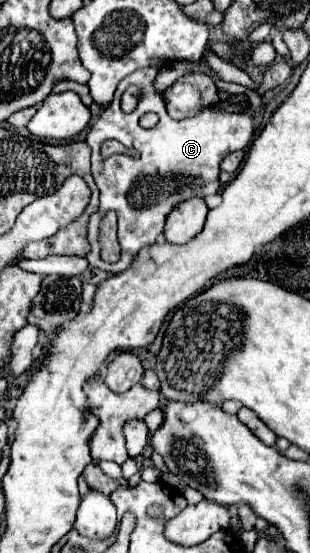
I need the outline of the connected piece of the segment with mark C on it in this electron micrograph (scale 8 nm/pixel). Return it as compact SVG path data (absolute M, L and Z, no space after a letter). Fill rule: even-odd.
M143 68L133 72L133 76L121 80L113 102L101 112L101 116L87 134L87 144L91 148L91 172L101 192L99 212L91 214L87 226L87 240L91 244L91 252L87 254L87 260L89 266L101 268L111 274L125 270L143 246L157 242L157 236L163 232L165 218L171 212L171 208L177 206L177 202L183 202L191 196L205 198L209 194L217 194L221 188L219 162L227 156L227 152L231 154L235 150L245 150L253 140L253 116L249 114L223 114L223 112L215 112L213 108L207 108L199 112L195 118L171 120L165 110L165 102L161 94L153 90L155 76L157 76L157 68ZM129 86L139 86L141 98L137 108L131 114L125 114L121 110L121 94ZM145 112L155 112L159 116L157 126L153 126L151 130L139 126L139 118ZM105 140L119 140L127 148L125 154L113 154L109 158L103 158L101 144ZM147 176L159 178L159 186L163 186L163 192L159 194L157 202L147 202ZM107 210L115 210L119 222L117 238L121 244L121 258L115 264L107 264L99 256L97 230L101 216Z

